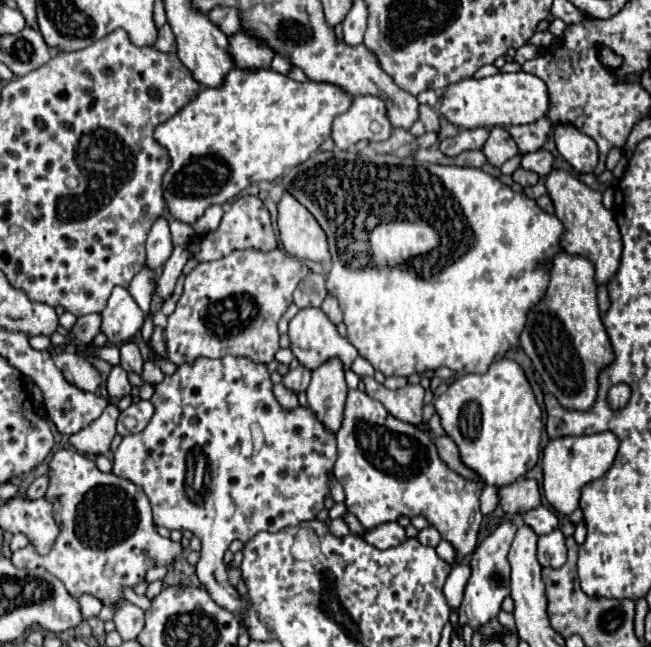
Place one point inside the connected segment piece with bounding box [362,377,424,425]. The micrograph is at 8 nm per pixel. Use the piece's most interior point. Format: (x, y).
(405, 404)

